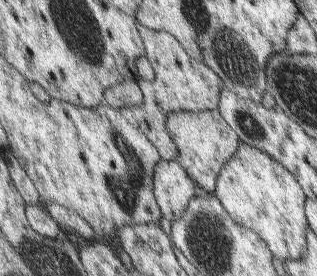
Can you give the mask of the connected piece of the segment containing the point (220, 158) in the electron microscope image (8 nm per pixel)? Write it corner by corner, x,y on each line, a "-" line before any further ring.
218,110
205,112
174,112
170,116
169,128
179,146
179,162
182,162
191,173
195,186
199,186
207,194
215,194
218,176
223,167
237,154
241,142
238,133
227,124

